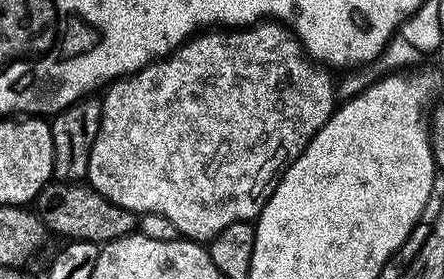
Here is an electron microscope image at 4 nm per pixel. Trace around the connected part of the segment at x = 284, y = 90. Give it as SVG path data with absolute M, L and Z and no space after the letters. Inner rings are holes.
M262 21L253 24L252 27L242 27L240 29L205 29L200 33L188 39L182 47L166 55L163 59L156 59L154 63L149 63L146 67L141 67L131 75L124 76L116 81L110 82L104 88L103 98L101 99L101 124L99 125L99 137L95 137L95 145L91 145L91 165L89 166L89 174L87 176L87 183L94 188L103 197L109 199L115 205L122 206L123 209L131 210L136 213L144 213L150 211L151 213L159 213L163 217L167 217L167 221L171 221L171 225L177 230L178 236L194 241L208 241L215 238L223 229L227 229L227 225L232 223L247 223L256 220L260 215L261 210L265 207L265 202L271 197L271 193L277 187L277 180L280 179L282 171L285 170L289 164L293 163L303 153L305 146L315 137L315 133L319 129L323 129L323 125L333 115L335 110L335 102L333 99L335 79L329 75L330 72L324 66L315 65L314 60L306 55L304 49L301 48L299 40L293 38L293 32L283 23L276 21Z

